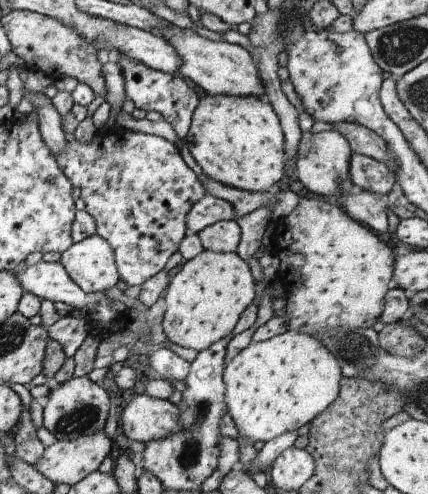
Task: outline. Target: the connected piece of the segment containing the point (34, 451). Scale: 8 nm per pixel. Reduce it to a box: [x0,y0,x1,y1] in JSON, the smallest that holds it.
[13,407,45,466]

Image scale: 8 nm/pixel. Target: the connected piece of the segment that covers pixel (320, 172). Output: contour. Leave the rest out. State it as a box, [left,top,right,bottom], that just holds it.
[295,129,350,196]

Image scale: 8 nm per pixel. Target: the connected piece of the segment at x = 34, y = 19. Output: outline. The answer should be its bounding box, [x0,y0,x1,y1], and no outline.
[1,10,106,97]

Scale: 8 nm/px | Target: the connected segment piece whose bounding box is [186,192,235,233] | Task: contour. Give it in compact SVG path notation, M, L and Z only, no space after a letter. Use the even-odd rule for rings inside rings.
M208 192L190 208L186 216L188 230L196 233L221 220L235 220L234 206Z

